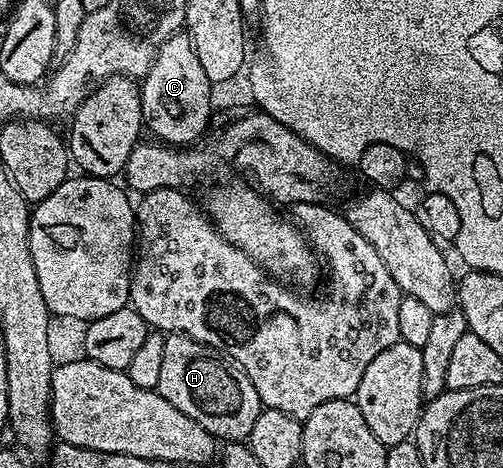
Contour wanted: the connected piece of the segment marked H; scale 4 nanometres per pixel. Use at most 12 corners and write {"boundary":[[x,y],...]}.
{"boundary":[[169,333],[156,390],[217,440],[261,412],[233,358]]}

